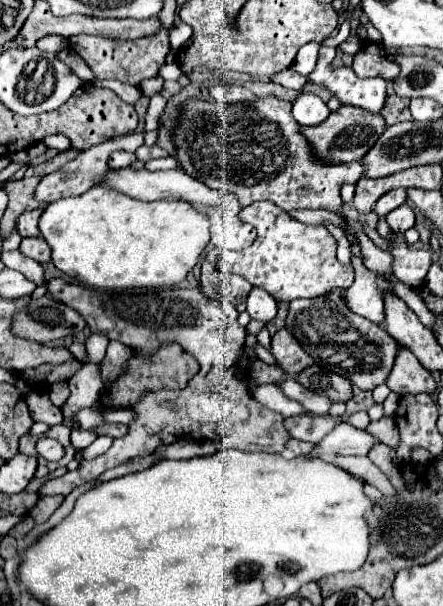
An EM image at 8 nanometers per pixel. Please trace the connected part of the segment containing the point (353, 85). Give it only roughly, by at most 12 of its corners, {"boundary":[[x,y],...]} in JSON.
{"boundary":[[321,46],[309,80],[341,104],[371,114],[385,108],[387,80],[359,78],[333,66],[333,46]]}

